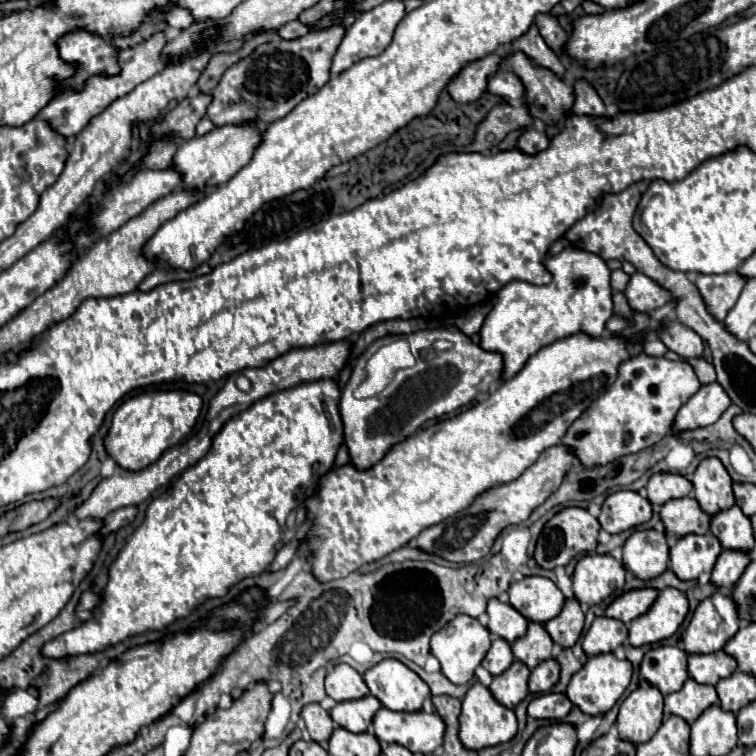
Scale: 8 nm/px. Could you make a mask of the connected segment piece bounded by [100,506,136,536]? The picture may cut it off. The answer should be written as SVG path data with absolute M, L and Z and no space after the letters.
M124 506L120 510L114 510L112 514L108 514L108 518L102 520L102 530L100 534L110 534L110 532L116 532L118 528L130 524L136 516L136 506Z

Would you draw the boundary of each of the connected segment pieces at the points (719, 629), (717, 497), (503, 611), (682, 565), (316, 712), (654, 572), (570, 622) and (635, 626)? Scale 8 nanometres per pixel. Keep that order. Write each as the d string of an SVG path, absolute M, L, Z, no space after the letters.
M714 592L708 600L700 602L698 608L694 610L694 616L684 632L684 648L688 654L710 654L716 650L722 650L724 644L738 632L740 620L736 614L736 604L732 602L730 596L724 596L720 592Z
M706 458L700 462L692 476L692 486L696 502L708 516L728 510L734 504L730 474L718 458Z
M496 598L488 602L488 616L490 616L488 622L490 634L504 638L506 642L514 642L522 638L528 630L528 620L510 604L502 604Z
M688 534L670 548L670 568L680 580L698 580L700 574L714 568L720 552L722 546L716 536Z
M306 704L302 708L300 716L302 716L304 726L310 732L312 740L326 746L328 738L332 736L332 730L334 730L334 722L332 722L330 714L326 710L322 710L320 704Z
M656 530L634 532L622 554L622 564L640 580L654 580L668 568L666 534Z
M574 598L566 600L562 612L544 624L552 642L560 644L562 648L572 648L576 644L576 640L580 638L582 626L584 626L584 612Z
M666 588L658 594L652 608L630 624L628 642L632 646L656 644L670 638L688 614L688 600L676 588Z

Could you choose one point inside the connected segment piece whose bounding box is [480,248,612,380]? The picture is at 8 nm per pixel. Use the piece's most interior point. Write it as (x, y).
(525, 317)

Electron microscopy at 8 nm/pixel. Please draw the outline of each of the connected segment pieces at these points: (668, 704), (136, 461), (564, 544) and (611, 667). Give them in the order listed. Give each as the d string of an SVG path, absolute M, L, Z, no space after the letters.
M688 678L678 692L664 698L664 714L674 714L692 724L704 710L718 702L714 686L704 686Z
M154 390L132 396L116 408L112 426L104 438L104 450L120 468L132 472L144 470L146 466L156 462L164 450L180 444L190 434L200 416L200 408L202 400L196 394L184 390Z
M564 508L552 520L548 520L538 536L534 560L544 570L554 570L558 566L566 566L578 554L592 554L596 550L600 524L598 520L584 508Z
M598 654L590 656L582 670L578 670L566 690L566 696L574 706L578 706L584 714L604 716L624 694L632 678L632 664L628 660L618 660L614 654Z

